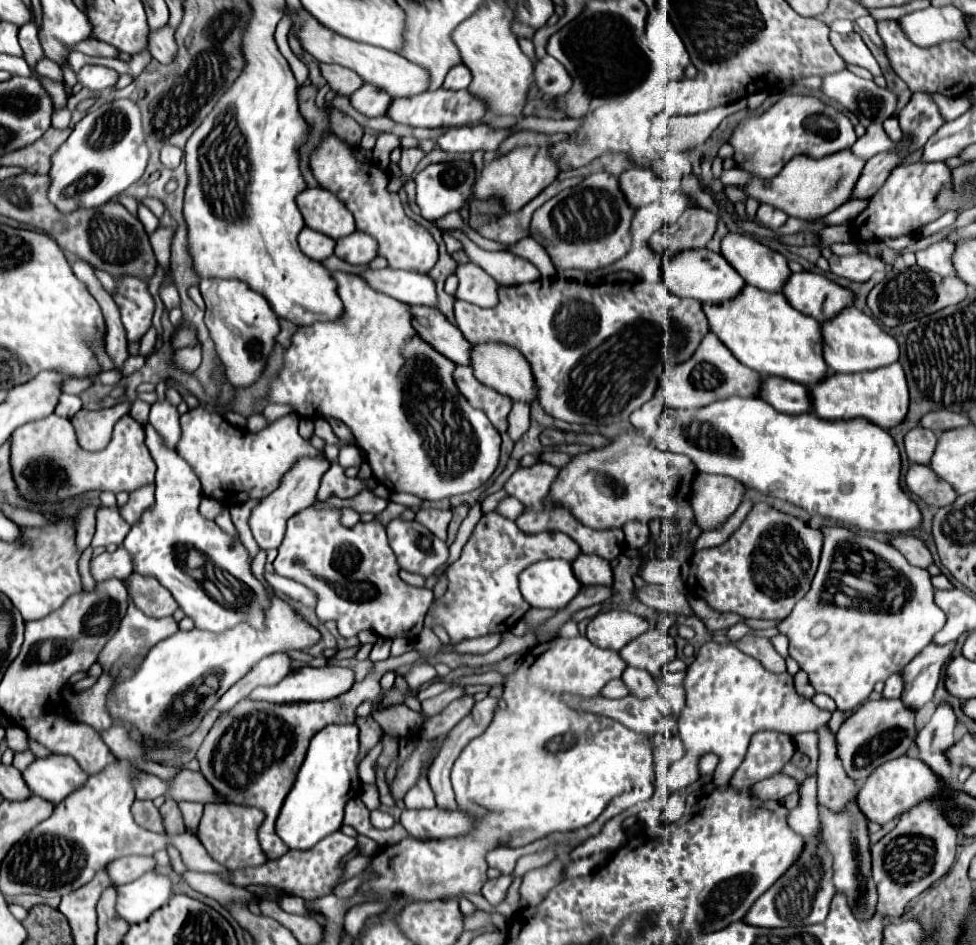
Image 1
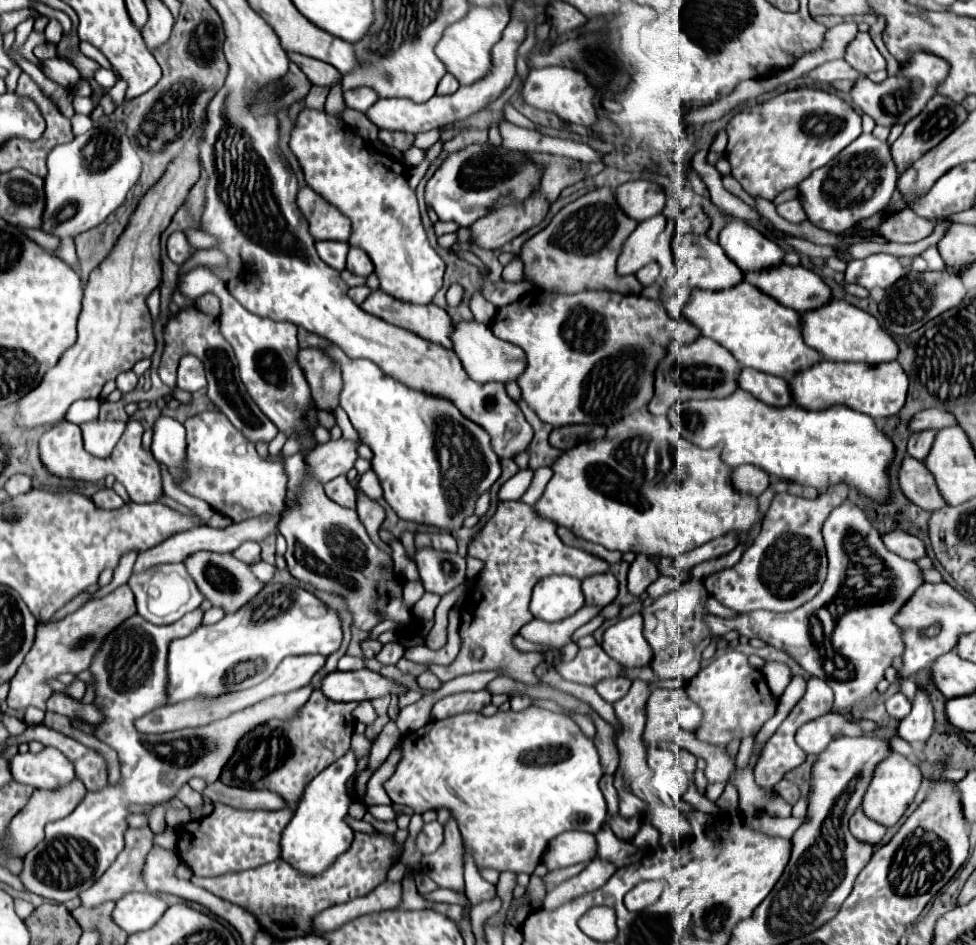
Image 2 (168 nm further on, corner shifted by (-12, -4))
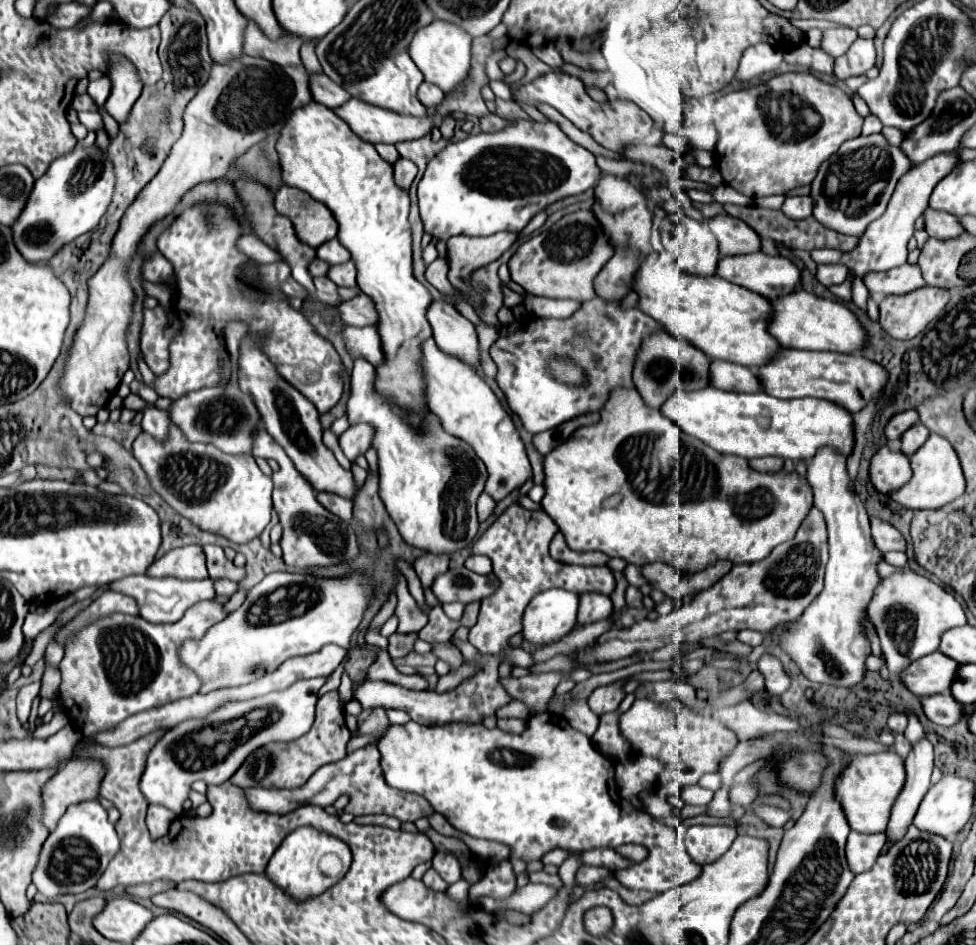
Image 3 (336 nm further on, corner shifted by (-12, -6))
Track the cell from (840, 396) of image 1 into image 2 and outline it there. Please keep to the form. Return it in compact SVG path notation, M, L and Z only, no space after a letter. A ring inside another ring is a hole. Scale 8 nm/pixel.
M816 362L788 382L792 386L794 404L808 410L822 410L834 404L844 404L856 412L868 414L870 418L888 418L900 412L906 402L908 376L898 362L880 362L868 366L862 362Z

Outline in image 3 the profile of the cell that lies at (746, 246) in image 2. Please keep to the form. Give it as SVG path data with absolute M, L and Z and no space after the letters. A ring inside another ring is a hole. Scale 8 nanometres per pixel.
M714 216L710 220L710 230L718 238L722 256L740 256L762 250L762 238L748 228L742 220L732 216Z

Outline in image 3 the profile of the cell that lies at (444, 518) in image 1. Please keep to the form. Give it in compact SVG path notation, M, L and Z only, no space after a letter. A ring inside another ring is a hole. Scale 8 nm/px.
M426 552L426 554L422 554L420 558L414 560L414 570L416 570L422 586L426 588L426 586L432 584L432 580L438 574L448 570L448 564L450 564L450 554L430 554L430 552Z

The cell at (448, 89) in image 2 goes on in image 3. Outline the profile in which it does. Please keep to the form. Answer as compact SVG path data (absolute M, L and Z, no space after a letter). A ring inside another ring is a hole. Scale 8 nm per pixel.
M424 82L418 90L418 98L424 106L432 106L432 104L440 104L444 100L444 92L440 88L436 88L436 84Z

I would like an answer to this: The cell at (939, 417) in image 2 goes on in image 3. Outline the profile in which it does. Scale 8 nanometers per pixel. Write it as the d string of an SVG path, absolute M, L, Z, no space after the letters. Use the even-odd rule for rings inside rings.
M906 410L906 412L900 412L900 414L892 416L892 420L886 426L888 440L900 438L908 428L912 428L912 424L918 424L918 422L920 422L920 418L916 416L916 410Z

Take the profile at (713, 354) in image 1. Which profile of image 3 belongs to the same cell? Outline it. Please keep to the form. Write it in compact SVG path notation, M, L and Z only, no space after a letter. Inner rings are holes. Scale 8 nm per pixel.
M660 330L652 334L648 340L644 340L638 352L632 376L634 376L634 384L642 400L650 408L658 410L668 400L668 396L672 396L672 392L676 390L694 392L694 390L708 388L710 386L710 364L712 360L702 350L698 350L694 344L684 342L668 334L666 330Z

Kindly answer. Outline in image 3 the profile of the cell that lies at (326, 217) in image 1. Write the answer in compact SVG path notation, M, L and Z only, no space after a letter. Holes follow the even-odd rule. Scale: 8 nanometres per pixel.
M282 186L276 192L276 210L292 220L296 236L312 248L338 236L338 222L332 212L304 190Z

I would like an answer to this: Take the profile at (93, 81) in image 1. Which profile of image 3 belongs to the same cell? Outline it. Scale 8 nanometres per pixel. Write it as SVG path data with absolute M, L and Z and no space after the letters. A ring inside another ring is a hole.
M102 76L102 78L90 82L88 94L94 98L94 102L96 102L98 106L102 106L102 104L108 100L108 96L110 96L110 88L112 88L110 78L108 78L108 76Z

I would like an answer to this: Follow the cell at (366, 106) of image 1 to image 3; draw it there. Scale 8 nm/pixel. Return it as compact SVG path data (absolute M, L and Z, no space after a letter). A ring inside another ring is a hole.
M310 74L310 90L312 90L312 96L318 104L324 104L332 110L342 106L344 102L348 102L352 98L350 92L340 88L340 84L334 84L324 74Z

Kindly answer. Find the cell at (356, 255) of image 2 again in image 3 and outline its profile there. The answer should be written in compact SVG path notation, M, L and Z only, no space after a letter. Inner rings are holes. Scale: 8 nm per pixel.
M348 260L340 266L332 266L330 280L336 282L338 286L356 286L356 264Z

